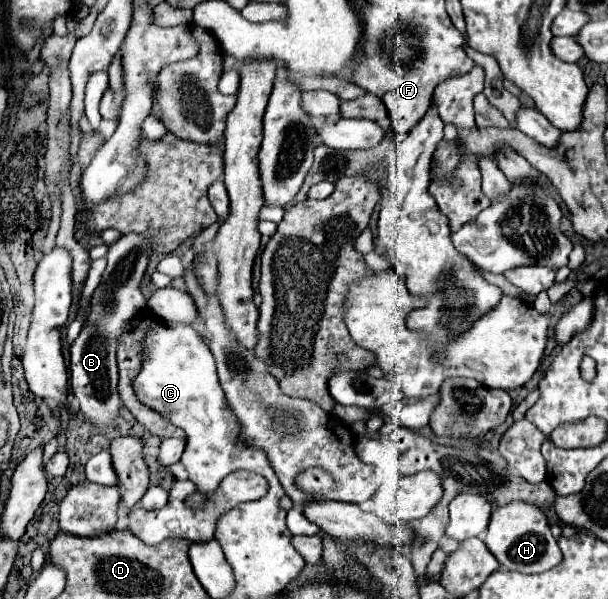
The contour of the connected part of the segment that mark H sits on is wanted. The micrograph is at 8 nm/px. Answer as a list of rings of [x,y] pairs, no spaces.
[[[509,503],[505,507],[495,507],[485,545],[505,569],[519,573],[543,573],[559,565],[563,559],[563,553],[557,547],[557,539],[551,535],[545,511],[531,503]]]

